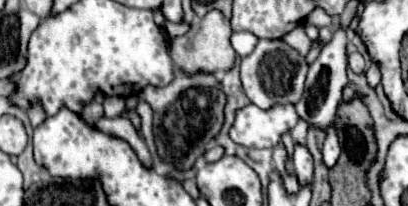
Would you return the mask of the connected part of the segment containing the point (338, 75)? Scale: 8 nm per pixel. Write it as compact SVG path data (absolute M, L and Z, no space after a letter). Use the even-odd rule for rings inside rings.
M337 19L331 23L331 31L333 31L333 39L323 47L321 55L309 67L309 73L305 79L305 95L295 103L297 115L315 129L325 129L327 125L333 123L337 107L341 103L343 87L349 83L347 79L347 33L339 25Z

